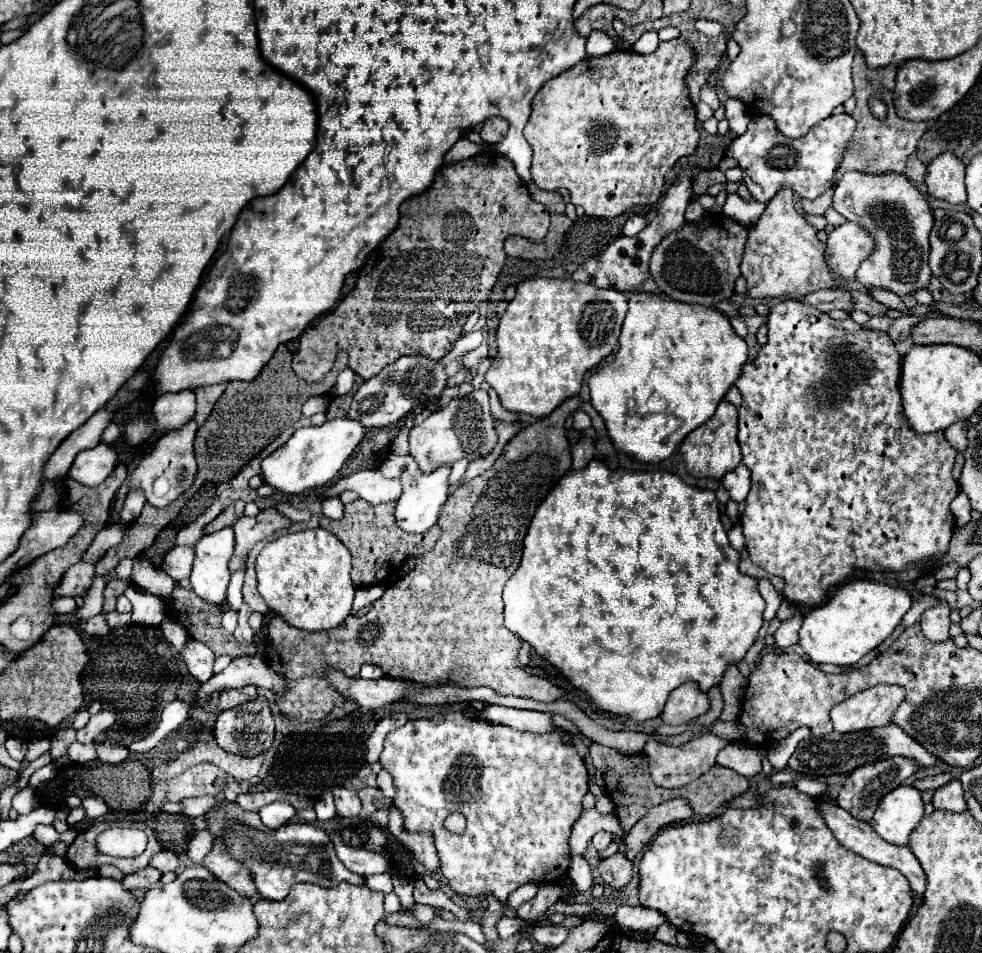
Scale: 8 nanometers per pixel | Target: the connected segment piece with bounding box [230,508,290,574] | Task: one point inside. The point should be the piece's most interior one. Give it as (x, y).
(248, 531)

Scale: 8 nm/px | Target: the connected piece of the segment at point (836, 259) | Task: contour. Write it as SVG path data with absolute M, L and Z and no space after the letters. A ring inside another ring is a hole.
M846 222L834 228L826 240L826 264L844 282L856 284L856 270L874 248L872 236L858 224Z

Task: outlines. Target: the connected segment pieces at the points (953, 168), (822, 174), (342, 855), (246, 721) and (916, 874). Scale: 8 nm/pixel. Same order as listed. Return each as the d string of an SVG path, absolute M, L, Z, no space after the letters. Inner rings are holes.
M952 152L936 156L928 164L928 172L926 172L928 194L946 200L950 204L966 202L964 168L966 168L964 162Z
M728 98L724 106L726 106L726 120L730 122L730 130L738 136L730 144L726 154L738 160L738 166L744 172L744 184L748 186L748 190L756 200L768 202L780 188L792 188L800 198L814 200L816 196L832 188L834 184L832 178L838 170L840 160L844 158L848 142L856 132L856 120L850 114L830 116L800 140L792 140L776 132L776 124L772 124L770 116L754 116L750 120L750 110L740 98Z
M336 832L330 834L334 846L336 846L336 854L340 858L340 862L354 874L360 874L362 878L368 878L372 874L382 874L388 872L388 860L372 850L364 850L364 848L352 848L346 846Z
M258 696L256 700L246 702L244 706L220 712L214 724L214 734L224 750L234 752L238 756L250 758L260 752L266 752L274 742L274 714L270 710L270 702L264 696Z
M818 800L818 808L820 808L820 812L822 812L822 816L824 816L826 824L828 824L828 828L830 828L830 830L834 832L834 836L840 840L840 844L844 844L844 846L850 848L852 852L856 852L856 854L860 854L860 856L864 856L864 858L868 858L868 860L872 860L872 862L876 862L876 864L882 864L882 866L890 866L890 868L900 870L900 872L908 878L912 890L914 890L916 894L924 894L924 890L926 890L926 874L924 874L924 870L922 870L918 858L912 854L910 848L900 848L898 844L888 844L884 838L880 838L880 836L872 830L872 826L870 826L868 822L856 820L856 818L850 816L846 810L842 810L838 804Z

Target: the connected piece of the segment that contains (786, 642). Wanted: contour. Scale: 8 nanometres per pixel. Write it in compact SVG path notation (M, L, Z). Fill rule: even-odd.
M800 614L794 616L794 618L788 620L788 622L782 622L780 628L778 628L776 634L774 634L774 646L776 646L776 648L782 648L782 650L794 646L794 644L798 642L800 622L802 622L802 616L800 616Z

